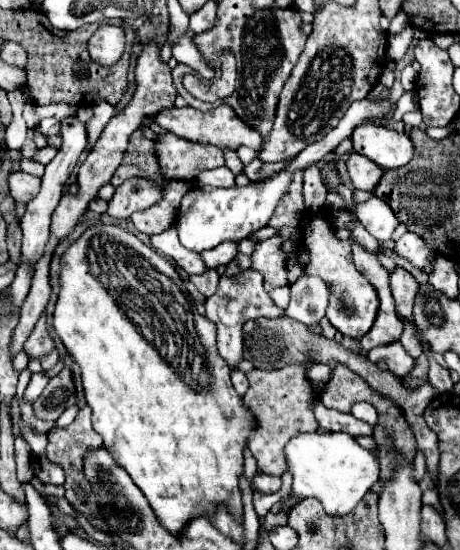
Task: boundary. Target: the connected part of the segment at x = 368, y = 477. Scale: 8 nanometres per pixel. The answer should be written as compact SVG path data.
M297 433L285 445L285 461L293 475L293 495L299 499L317 499L329 515L351 513L379 479L379 461L347 433Z

